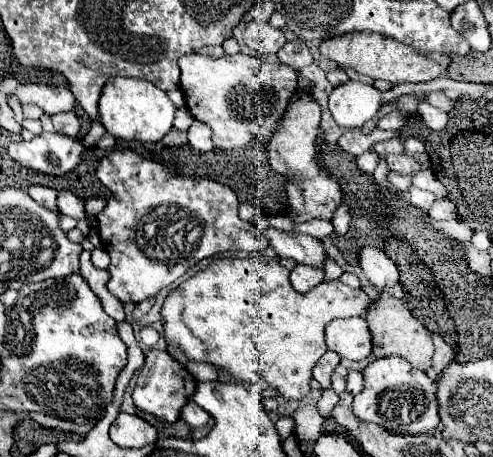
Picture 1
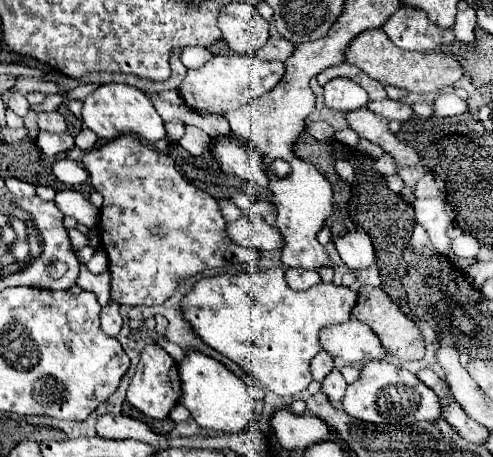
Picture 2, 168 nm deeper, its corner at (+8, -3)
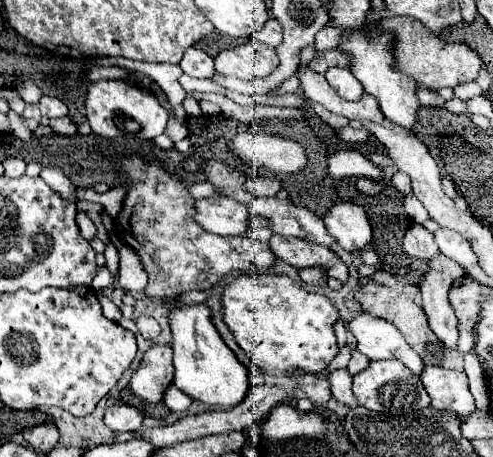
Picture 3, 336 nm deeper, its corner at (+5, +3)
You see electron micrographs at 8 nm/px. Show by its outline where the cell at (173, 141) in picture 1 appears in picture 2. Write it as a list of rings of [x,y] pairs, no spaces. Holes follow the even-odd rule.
[[[169,122],[165,124],[166,137],[173,142],[178,142],[185,133],[185,125],[180,122]]]

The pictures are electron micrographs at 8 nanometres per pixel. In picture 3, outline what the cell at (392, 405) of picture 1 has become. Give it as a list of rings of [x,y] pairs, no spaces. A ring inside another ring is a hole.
[[[379,360],[371,362],[367,370],[353,376],[353,392],[359,398],[359,404],[385,414],[403,414],[403,412],[417,412],[431,404],[429,394],[425,392],[421,378],[417,374],[411,374],[407,366],[403,366],[399,360]]]

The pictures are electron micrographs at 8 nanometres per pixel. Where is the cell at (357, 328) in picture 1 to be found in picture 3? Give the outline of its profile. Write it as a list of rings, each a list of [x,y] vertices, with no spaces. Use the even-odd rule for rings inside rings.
[[[363,312],[347,322],[347,326],[357,338],[357,350],[369,360],[395,358],[401,360],[413,374],[423,372],[423,360],[411,346],[407,346],[403,334],[391,322]]]

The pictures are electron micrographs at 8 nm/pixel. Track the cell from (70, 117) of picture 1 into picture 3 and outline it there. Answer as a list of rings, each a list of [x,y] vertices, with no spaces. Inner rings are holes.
[[[41,96],[39,108],[41,108],[41,114],[47,118],[59,118],[67,114],[67,106],[59,98],[53,98],[53,96]]]

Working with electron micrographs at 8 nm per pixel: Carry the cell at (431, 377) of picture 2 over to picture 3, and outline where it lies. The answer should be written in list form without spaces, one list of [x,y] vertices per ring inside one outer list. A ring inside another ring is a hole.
[[[425,366],[421,382],[431,396],[433,408],[457,412],[461,420],[465,418],[465,414],[471,414],[475,410],[465,372],[447,370],[443,366]]]

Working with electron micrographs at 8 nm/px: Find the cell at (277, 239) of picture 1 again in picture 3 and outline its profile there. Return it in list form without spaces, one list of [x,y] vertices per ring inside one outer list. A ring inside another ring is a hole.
[[[227,196],[195,200],[195,222],[213,234],[243,236],[249,230],[249,218],[247,206]]]

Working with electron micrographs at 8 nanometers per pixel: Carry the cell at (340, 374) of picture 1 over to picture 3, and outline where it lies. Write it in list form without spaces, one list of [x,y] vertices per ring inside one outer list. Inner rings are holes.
[[[343,368],[343,370],[335,370],[329,374],[329,384],[331,384],[331,392],[333,396],[343,402],[347,408],[357,408],[357,398],[351,390],[351,374]]]

